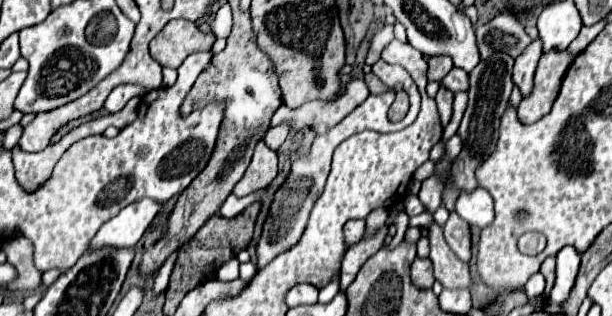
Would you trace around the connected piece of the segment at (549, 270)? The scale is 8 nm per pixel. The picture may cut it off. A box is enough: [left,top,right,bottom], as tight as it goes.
[541,257,555,296]

